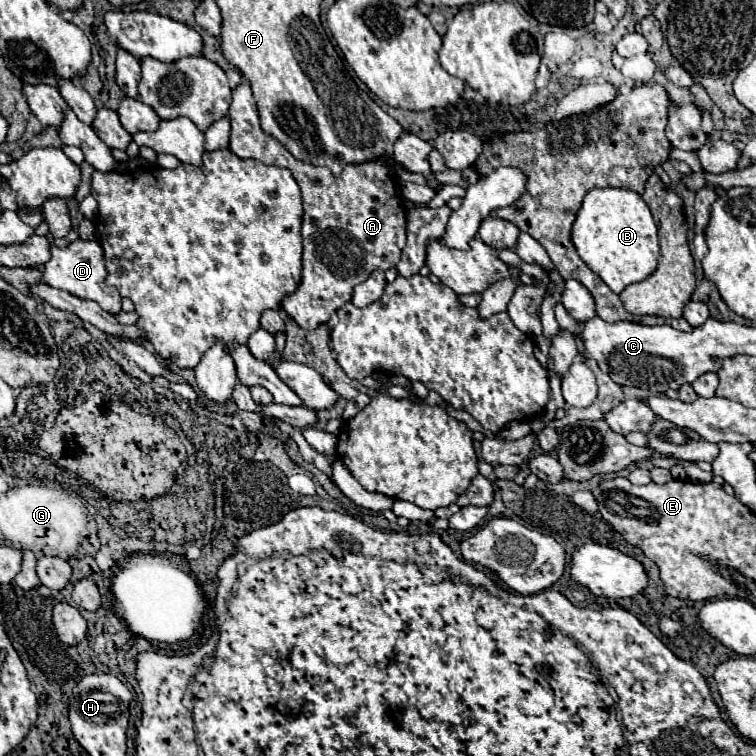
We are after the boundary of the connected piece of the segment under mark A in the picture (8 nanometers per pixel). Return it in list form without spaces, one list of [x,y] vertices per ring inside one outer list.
[[[247,82],[239,84],[233,90],[233,100],[227,118],[231,120],[231,138],[229,138],[229,150],[235,152],[239,158],[257,158],[263,160],[263,164],[275,164],[285,166],[293,172],[301,194],[303,194],[303,280],[299,288],[283,300],[283,310],[303,328],[303,330],[315,330],[321,324],[327,324],[335,310],[339,310],[345,302],[351,300],[353,288],[361,282],[365,282],[371,272],[375,270],[389,270],[395,268],[401,250],[405,246],[405,206],[401,198],[397,198],[395,192],[395,178],[389,170],[389,164],[385,158],[361,162],[361,164],[347,164],[341,172],[341,176],[333,176],[333,172],[325,166],[315,166],[311,162],[303,162],[295,158],[277,138],[263,132],[259,126],[257,106],[251,94],[251,86]]]

